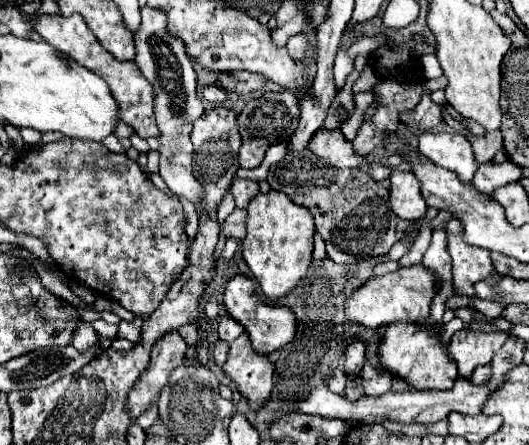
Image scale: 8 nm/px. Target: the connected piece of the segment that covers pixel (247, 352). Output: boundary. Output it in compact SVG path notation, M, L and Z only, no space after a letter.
M247 334L239 336L239 340L231 344L223 370L233 380L235 390L249 402L251 410L263 408L273 388L275 366L267 360L267 356L253 352Z

